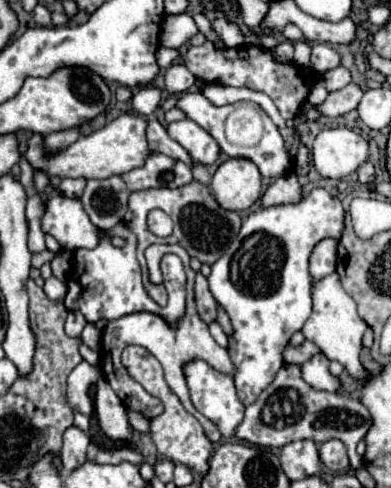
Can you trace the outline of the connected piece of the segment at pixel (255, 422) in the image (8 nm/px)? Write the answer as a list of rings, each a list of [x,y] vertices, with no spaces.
[[[285,364],[277,372],[275,380],[245,410],[245,420],[237,428],[235,436],[255,446],[271,446],[271,448],[283,448],[289,442],[305,440],[305,438],[315,440],[317,444],[337,438],[347,446],[351,466],[359,468],[359,454],[355,448],[359,440],[365,438],[371,424],[373,424],[371,414],[361,404],[361,400],[343,394],[317,392],[303,382],[299,366]]]

